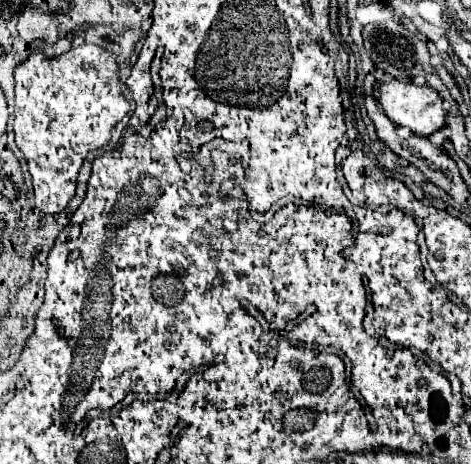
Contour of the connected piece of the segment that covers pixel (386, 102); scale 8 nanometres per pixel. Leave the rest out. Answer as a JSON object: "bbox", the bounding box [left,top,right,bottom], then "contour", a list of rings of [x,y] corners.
{"bbox":[378,81,446,135],"contour":[[[392,81],[392,83],[382,83],[380,85],[380,97],[378,97],[380,107],[384,113],[396,123],[408,127],[416,135],[432,135],[438,129],[444,127],[446,121],[446,111],[442,107],[442,97],[432,89],[432,87],[418,87],[412,81]]]}

